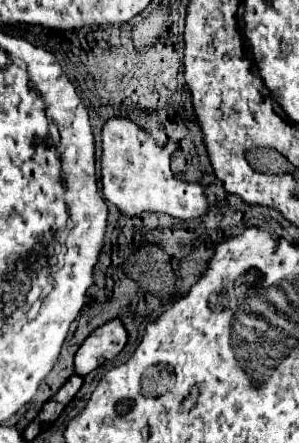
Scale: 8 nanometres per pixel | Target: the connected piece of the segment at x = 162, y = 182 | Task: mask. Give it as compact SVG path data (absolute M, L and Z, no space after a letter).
M113 116L113 118L109 118L105 124L103 124L103 130L101 130L101 142L103 142L103 154L101 154L101 184L103 184L103 194L105 194L105 200L109 200L109 202L113 202L123 214L129 214L129 216L135 216L135 214L141 214L141 212L157 212L157 210L179 210L179 202L183 202L183 210L191 210L191 216L193 216L193 210L207 210L209 208L209 204L207 204L207 200L205 200L205 196L203 196L203 188L201 188L201 184L185 184L185 182L179 182L179 180L175 180L175 176L171 174L171 168L169 168L169 164L171 164L171 156L173 156L173 152L177 150L177 142L173 142L173 140L169 140L167 144L157 144L155 142L155 138L147 132L147 130L143 130L143 128L139 128L131 118L127 118L127 116Z

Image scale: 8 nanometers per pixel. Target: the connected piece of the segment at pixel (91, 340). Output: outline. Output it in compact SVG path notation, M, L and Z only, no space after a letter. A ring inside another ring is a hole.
M109 320L93 330L75 354L75 374L85 376L105 360L113 360L127 344L127 332L121 320Z

